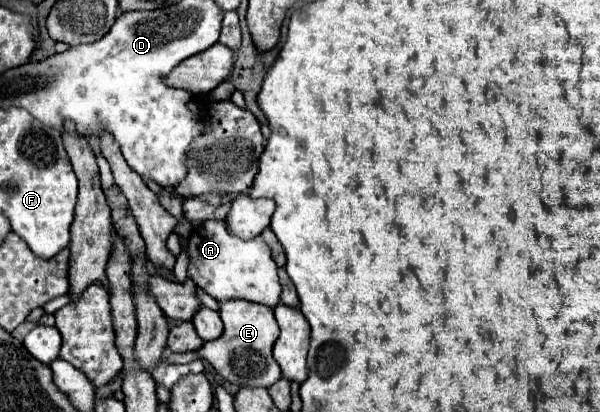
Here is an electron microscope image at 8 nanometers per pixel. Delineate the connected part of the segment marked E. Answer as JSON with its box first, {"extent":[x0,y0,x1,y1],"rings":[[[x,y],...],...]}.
{"extent":[168,300,282,388],"rings":[[[226,300],[220,304],[220,318],[224,322],[224,334],[212,342],[206,342],[198,352],[170,354],[168,364],[184,364],[194,358],[208,360],[214,370],[228,382],[238,386],[264,386],[270,388],[282,378],[282,370],[272,356],[272,346],[278,338],[278,324],[274,312],[268,306],[252,304],[246,300]]]}

